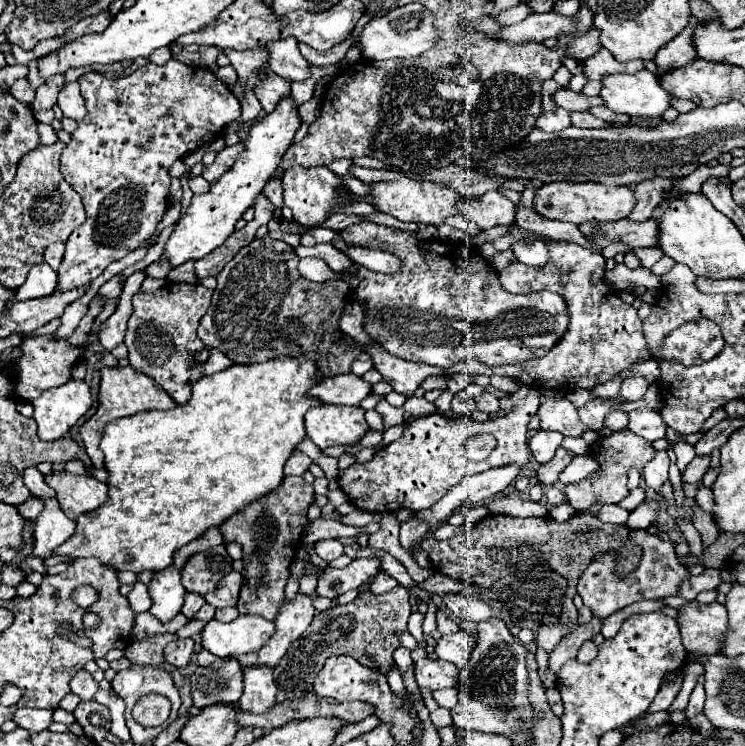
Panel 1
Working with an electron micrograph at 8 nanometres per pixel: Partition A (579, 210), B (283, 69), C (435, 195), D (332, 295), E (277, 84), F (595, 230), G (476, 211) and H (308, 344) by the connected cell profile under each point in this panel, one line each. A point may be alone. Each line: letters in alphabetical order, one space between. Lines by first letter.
A
B
C
D H
E
F
G

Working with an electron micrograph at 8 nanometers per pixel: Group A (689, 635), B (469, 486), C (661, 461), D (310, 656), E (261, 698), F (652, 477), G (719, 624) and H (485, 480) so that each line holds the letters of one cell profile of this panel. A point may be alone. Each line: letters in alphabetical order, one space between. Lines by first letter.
A G
B H
C F
D
E

